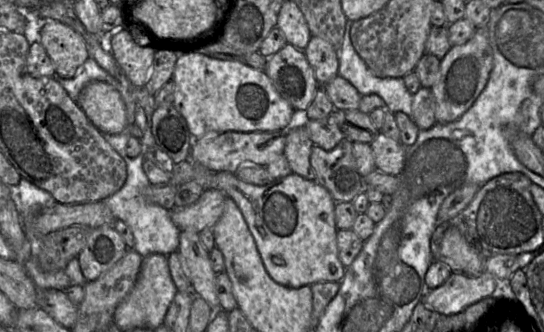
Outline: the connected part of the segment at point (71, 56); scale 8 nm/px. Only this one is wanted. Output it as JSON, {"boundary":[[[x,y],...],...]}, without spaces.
{"boundary":[[[57,20],[48,21],[42,27],[40,43],[53,62],[55,73],[63,78],[74,77],[89,58],[82,35]]]}

